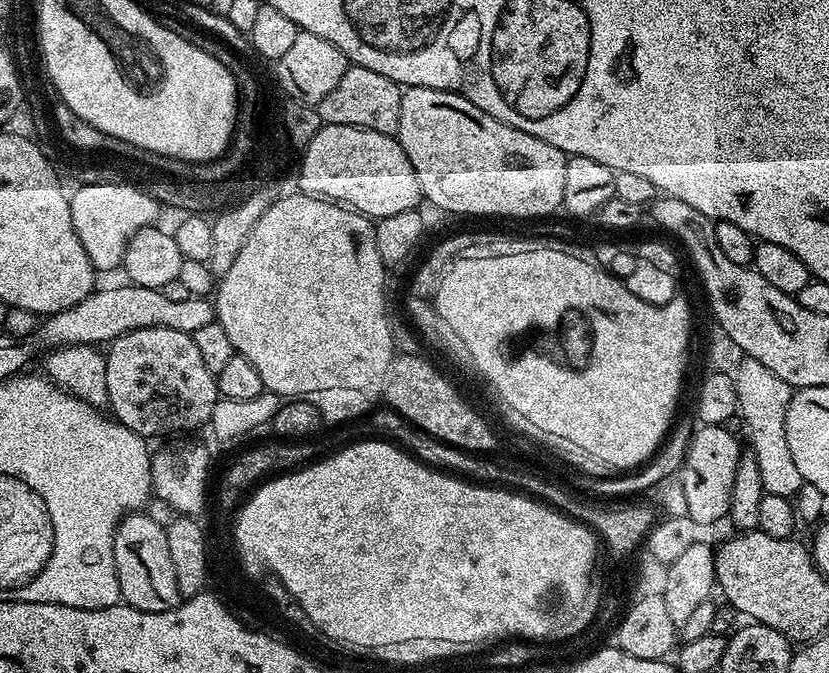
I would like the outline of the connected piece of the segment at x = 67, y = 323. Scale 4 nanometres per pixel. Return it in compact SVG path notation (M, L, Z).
M125 285L95 289L82 302L45 317L33 333L32 339L35 345L42 352L70 345L102 346L134 329L166 328L191 334L199 327L215 323L215 305L207 297L170 301L167 297L163 297L157 288Z

